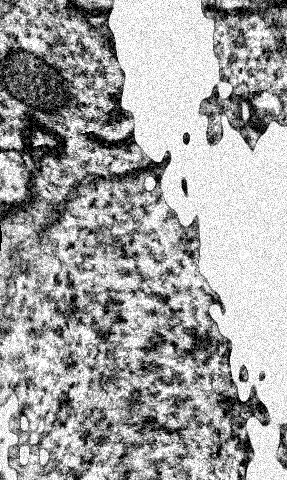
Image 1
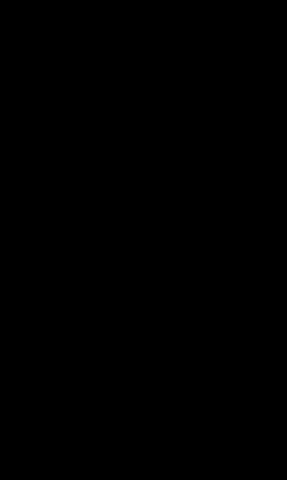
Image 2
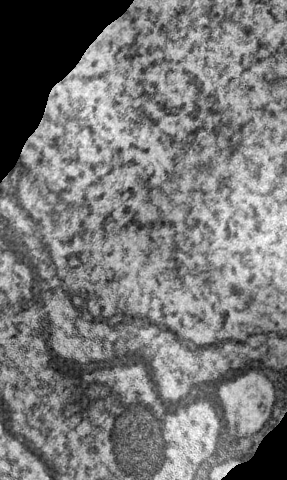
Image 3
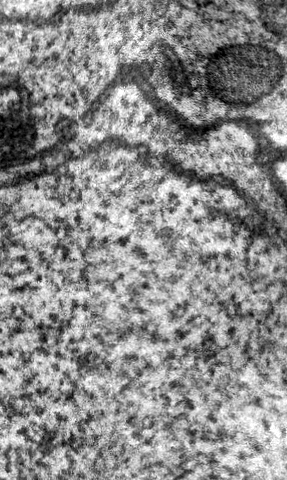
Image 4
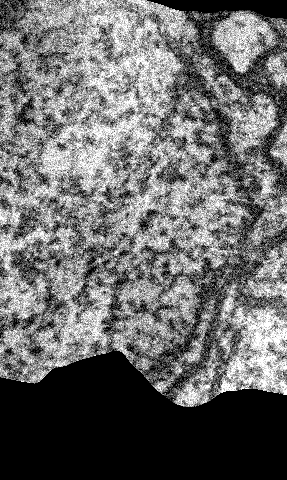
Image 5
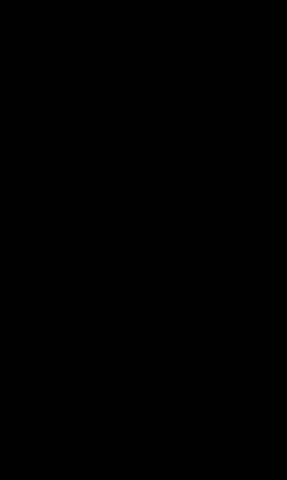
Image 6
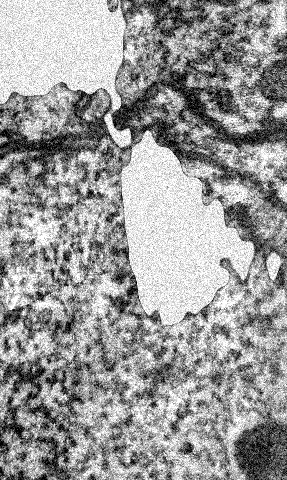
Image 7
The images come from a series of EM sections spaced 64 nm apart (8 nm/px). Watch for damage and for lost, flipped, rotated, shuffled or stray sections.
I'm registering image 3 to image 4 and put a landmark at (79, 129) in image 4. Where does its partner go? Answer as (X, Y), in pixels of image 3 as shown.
(48, 305)

